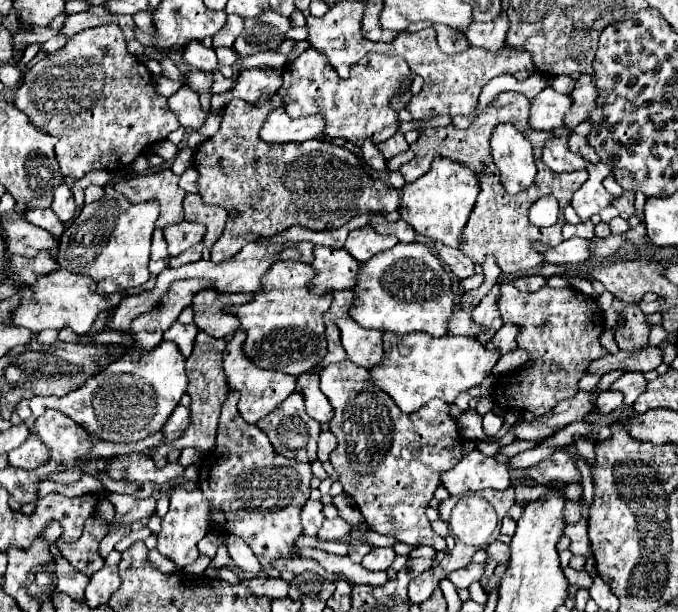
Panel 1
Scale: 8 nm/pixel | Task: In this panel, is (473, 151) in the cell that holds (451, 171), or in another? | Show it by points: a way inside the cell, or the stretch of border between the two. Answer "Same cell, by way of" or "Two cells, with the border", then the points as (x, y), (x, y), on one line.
Two cells, with the border (407, 183), (414, 182), (414, 180), (424, 176), (432, 167), (432, 162), (438, 158), (449, 158), (469, 168), (478, 179), (480, 193), (466, 224)

